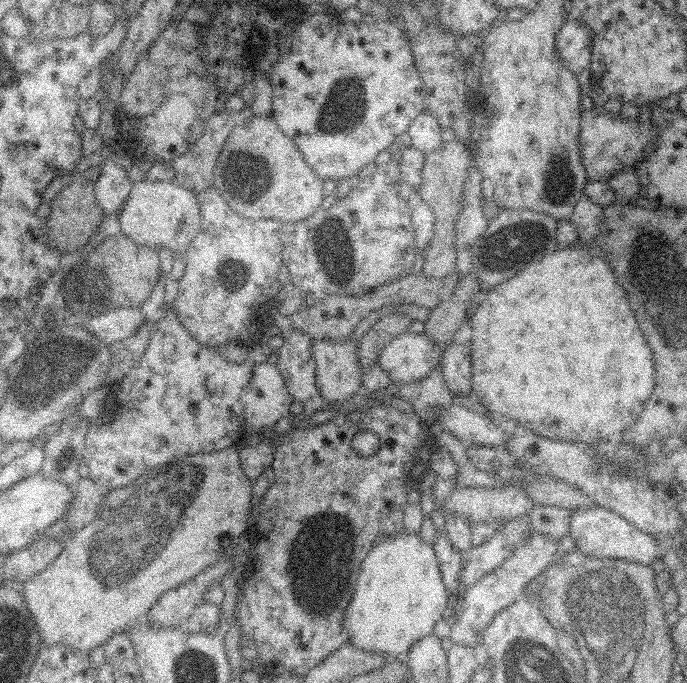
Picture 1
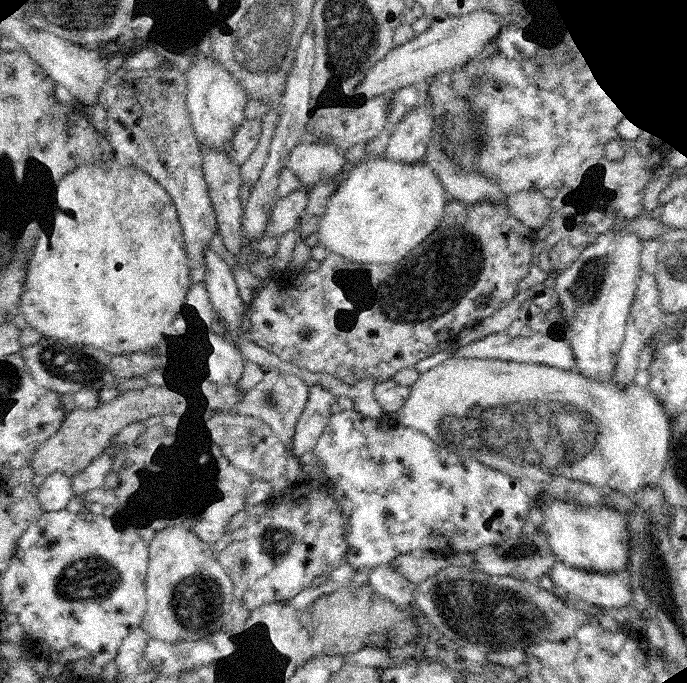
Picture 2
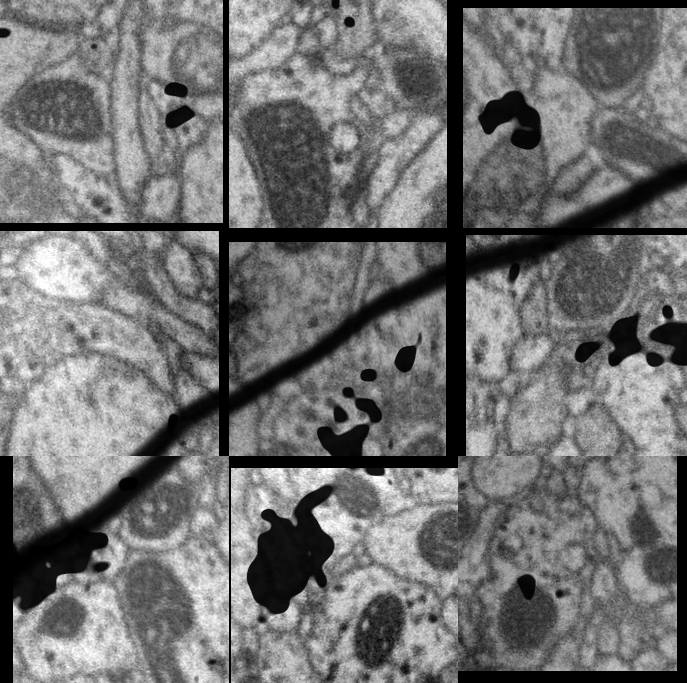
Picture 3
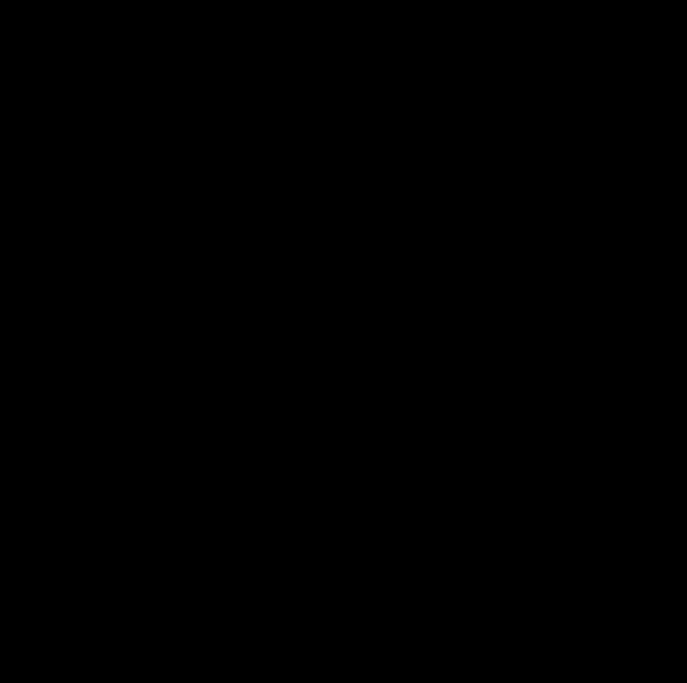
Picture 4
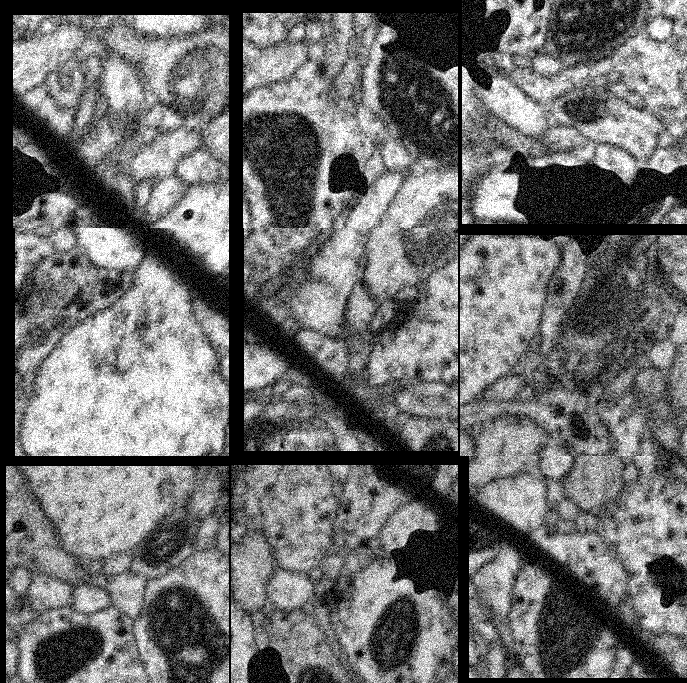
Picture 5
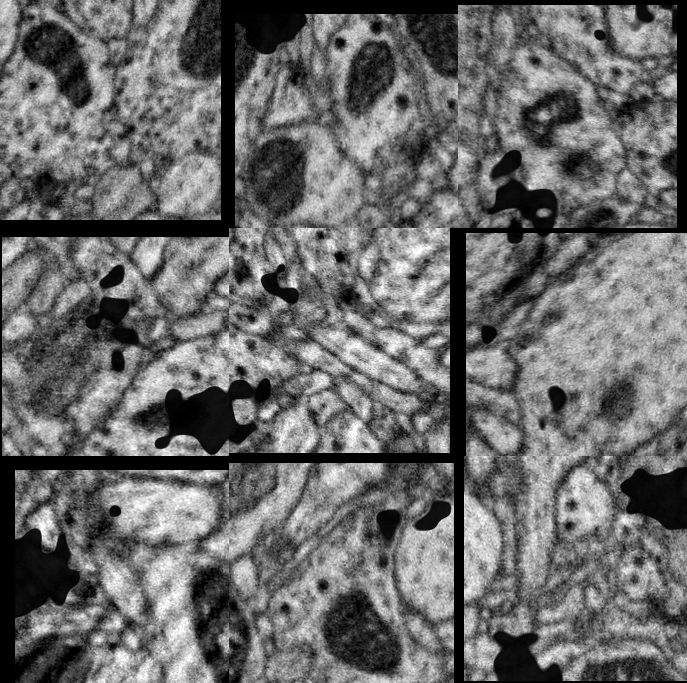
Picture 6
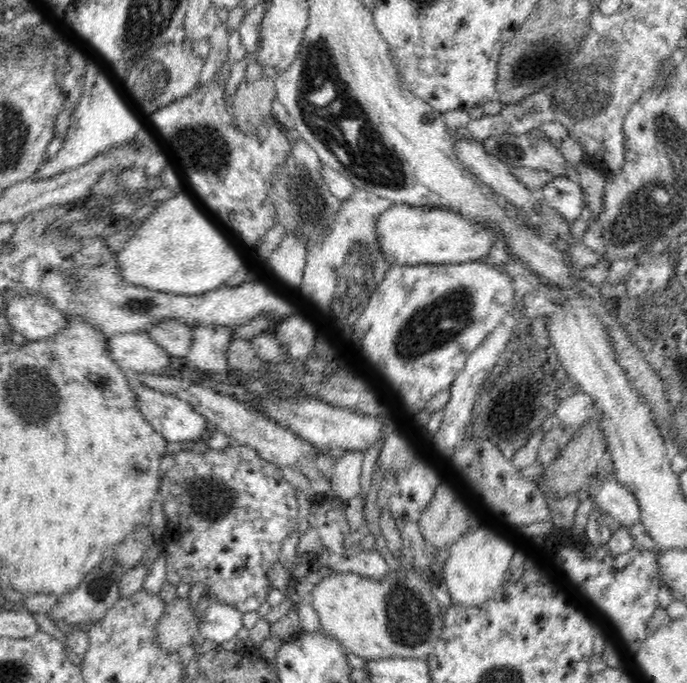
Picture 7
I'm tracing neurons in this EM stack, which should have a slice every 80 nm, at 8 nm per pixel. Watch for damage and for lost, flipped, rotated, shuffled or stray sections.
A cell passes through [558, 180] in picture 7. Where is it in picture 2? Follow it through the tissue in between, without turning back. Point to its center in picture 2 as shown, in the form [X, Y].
[613, 591]

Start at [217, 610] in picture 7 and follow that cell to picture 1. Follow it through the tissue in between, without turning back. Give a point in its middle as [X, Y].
[424, 133]

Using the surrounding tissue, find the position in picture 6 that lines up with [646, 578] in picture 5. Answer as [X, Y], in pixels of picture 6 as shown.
[96, 91]

